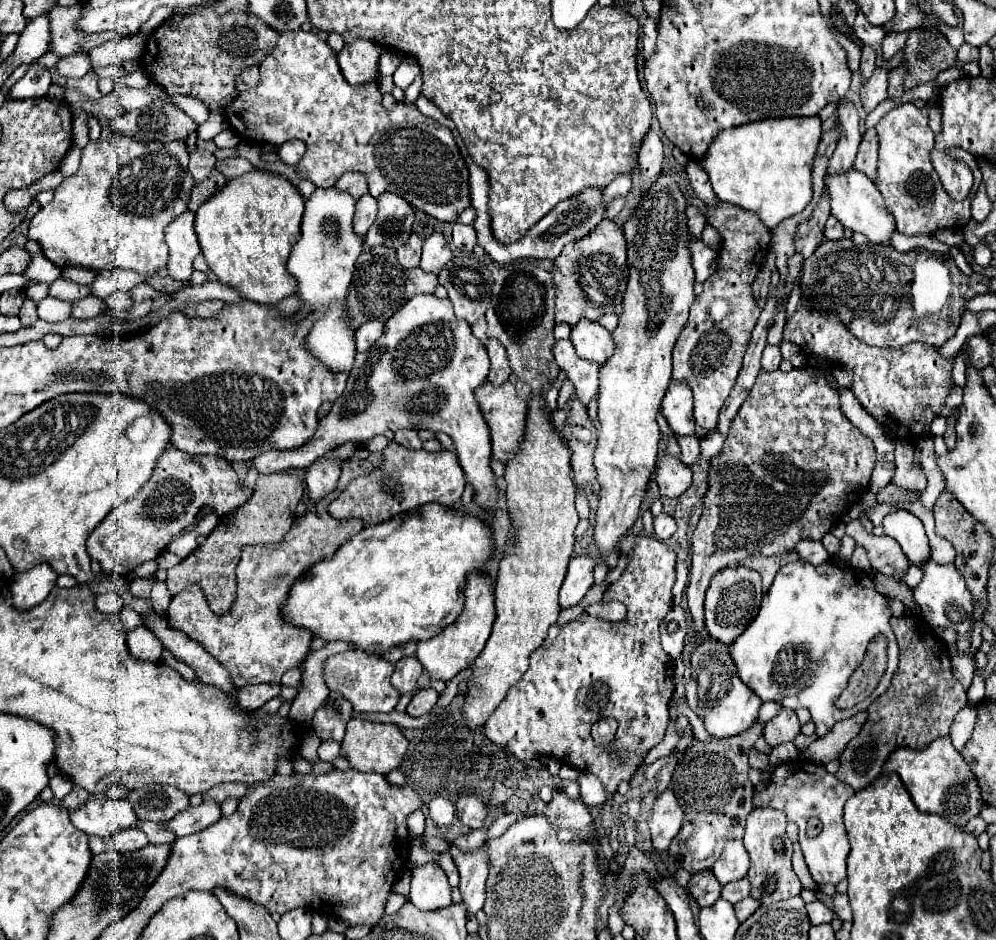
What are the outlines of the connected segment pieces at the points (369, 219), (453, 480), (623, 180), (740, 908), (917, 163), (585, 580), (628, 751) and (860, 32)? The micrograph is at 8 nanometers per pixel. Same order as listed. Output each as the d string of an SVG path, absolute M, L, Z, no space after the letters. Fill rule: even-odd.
M366 193L366 195L362 195L358 199L358 203L356 203L356 215L354 215L354 223L352 223L354 229L356 229L356 235L366 237L366 231L374 223L376 211L378 211L376 199L370 193Z
M390 441L388 447L382 451L380 467L364 477L354 479L340 493L340 497L330 503L330 513L336 519L360 517L364 519L364 525L376 525L396 517L398 513L410 511L430 501L452 507L460 501L464 487L466 487L466 477L458 463L456 453L452 451L428 453L424 449L412 451L398 445L396 441Z
M620 175L616 177L606 189L604 189L604 205L610 207L610 203L616 199L616 197L626 197L628 191L630 191L630 175Z
M746 897L746 899L738 901L738 903L734 905L734 911L736 911L738 921L740 921L740 923L746 921L758 907L760 907L760 903L756 903L756 899L752 899L752 897Z
M902 103L900 107L890 109L876 125L878 141L880 141L880 159L878 159L878 177L874 179L878 191L884 197L886 209L892 213L896 221L896 231L904 235L932 235L940 227L954 227L970 221L970 201L974 193L970 193L964 201L952 201L938 179L938 173L932 167L930 151L934 147L934 133L928 127L928 107L918 109L914 103Z
M578 555L578 557L570 559L568 573L566 573L566 579L560 589L560 605L562 607L572 607L584 599L586 591L594 583L592 573L594 573L596 563L598 563L598 559L590 557L590 555Z
M628 535L620 551L630 553L630 561L622 577L612 583L604 601L620 601L626 605L628 613L624 621L612 623L600 617L590 617L588 613L578 615L574 621L560 627L554 643L544 651L536 649L530 655L528 671L520 677L520 681L508 691L502 703L492 711L488 721L484 723L484 733L490 741L512 751L520 761L536 759L538 753L552 755L560 759L564 765L570 765L584 773L594 773L606 785L608 797L616 793L620 781L628 781L630 775L640 765L640 759L646 751L658 745L668 727L668 705L674 695L674 669L672 659L664 655L660 645L658 625L664 615L672 607L672 585L674 585L674 565L676 553L670 545L646 537L646 535ZM600 717L616 717L618 731L612 745L612 753L604 747L596 747L590 735L590 727Z
M858 9L858 17L856 17L856 23L854 23L854 33L856 37L864 43L864 45L872 45L876 51L880 51L880 45L882 45L882 39L886 35L886 31L882 27L874 27L868 23L868 19L864 17L864 13Z

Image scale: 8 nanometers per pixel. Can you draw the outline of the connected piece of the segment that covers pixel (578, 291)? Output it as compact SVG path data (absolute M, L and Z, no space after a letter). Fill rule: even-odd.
M602 219L584 239L568 243L554 259L552 279L556 287L556 321L576 325L582 317L596 321L604 313L614 313L614 299L624 295L622 291L628 281L626 239L622 229L610 219Z

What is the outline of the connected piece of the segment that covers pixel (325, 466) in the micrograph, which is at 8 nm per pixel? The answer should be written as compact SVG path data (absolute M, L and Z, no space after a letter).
M318 459L308 467L308 501L318 503L332 493L340 479L340 461Z

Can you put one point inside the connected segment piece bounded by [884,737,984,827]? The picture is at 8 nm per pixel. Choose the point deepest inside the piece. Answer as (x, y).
(938, 780)

